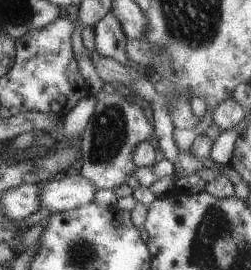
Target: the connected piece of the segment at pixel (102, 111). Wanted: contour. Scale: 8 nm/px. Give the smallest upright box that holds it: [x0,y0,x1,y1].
[80,92,160,190]

